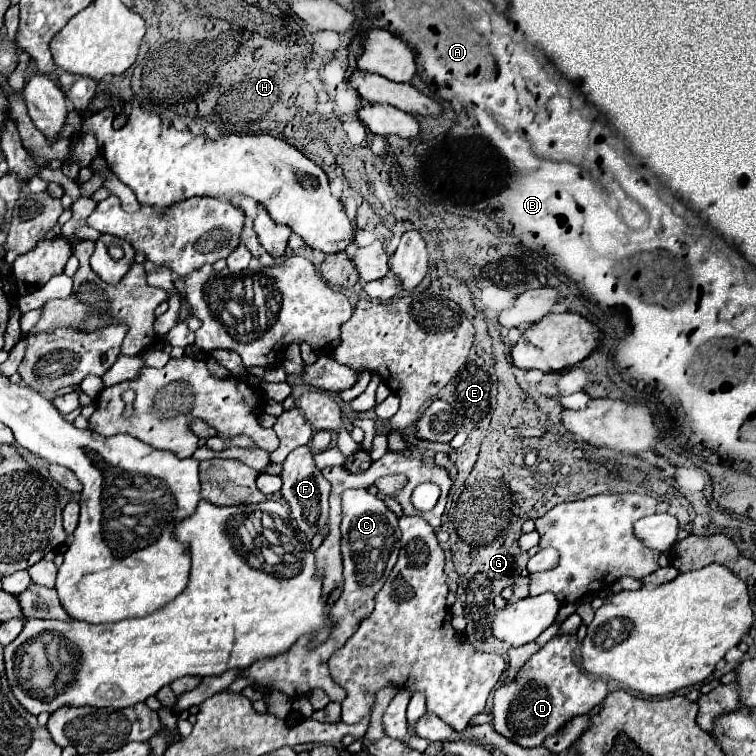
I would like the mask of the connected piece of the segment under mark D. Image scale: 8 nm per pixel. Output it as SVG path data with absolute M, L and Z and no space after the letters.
M554 636L548 640L518 672L514 682L504 684L494 696L494 730L514 744L534 748L544 742L546 736L558 732L566 722L576 716L592 712L608 694L606 682L588 676L572 660L576 636Z

